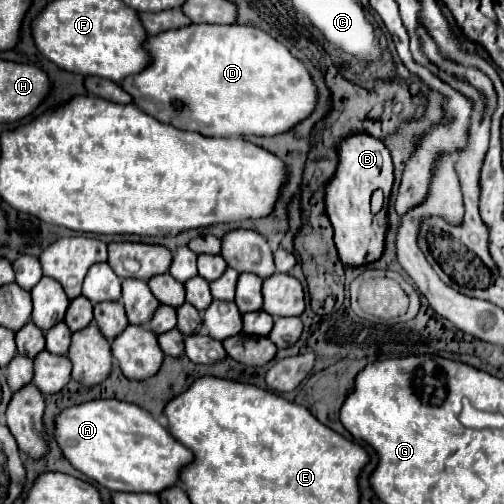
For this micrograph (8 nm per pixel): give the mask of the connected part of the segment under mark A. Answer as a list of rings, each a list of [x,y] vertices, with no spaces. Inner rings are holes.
[[[88,400],[82,404],[74,404],[64,408],[54,418],[54,440],[58,442],[64,458],[84,476],[106,486],[114,492],[154,492],[158,494],[164,486],[170,486],[178,480],[178,470],[192,460],[192,452],[176,442],[162,424],[148,416],[140,406],[120,402],[120,400]]]

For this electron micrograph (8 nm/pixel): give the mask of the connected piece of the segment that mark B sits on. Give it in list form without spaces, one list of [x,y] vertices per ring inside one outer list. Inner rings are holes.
[[[356,132],[342,138],[336,146],[338,168],[334,176],[326,182],[326,212],[334,228],[334,242],[344,266],[360,266],[374,262],[382,256],[384,250],[384,234],[388,228],[386,212],[374,214],[370,210],[370,196],[376,188],[384,192],[384,198],[390,196],[394,182],[394,168],[390,160],[390,152],[382,140]]]

